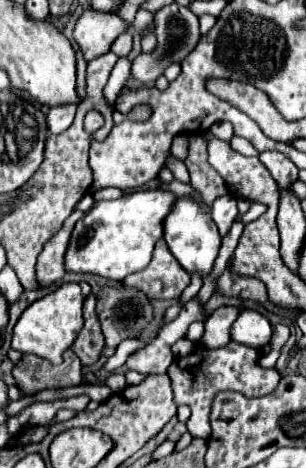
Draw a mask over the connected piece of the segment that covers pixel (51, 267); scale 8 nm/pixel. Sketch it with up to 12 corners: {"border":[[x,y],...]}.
{"border":[[74,210],[37,257],[39,289],[59,281],[71,227],[84,213]]}

